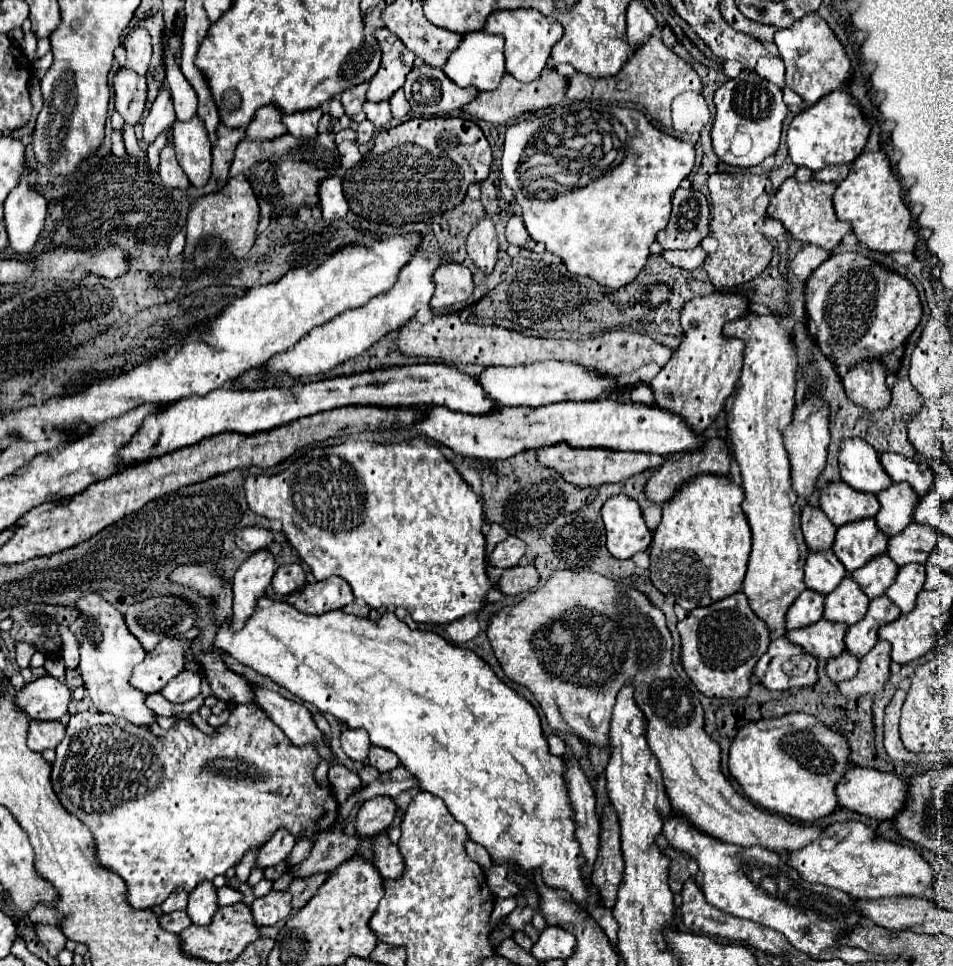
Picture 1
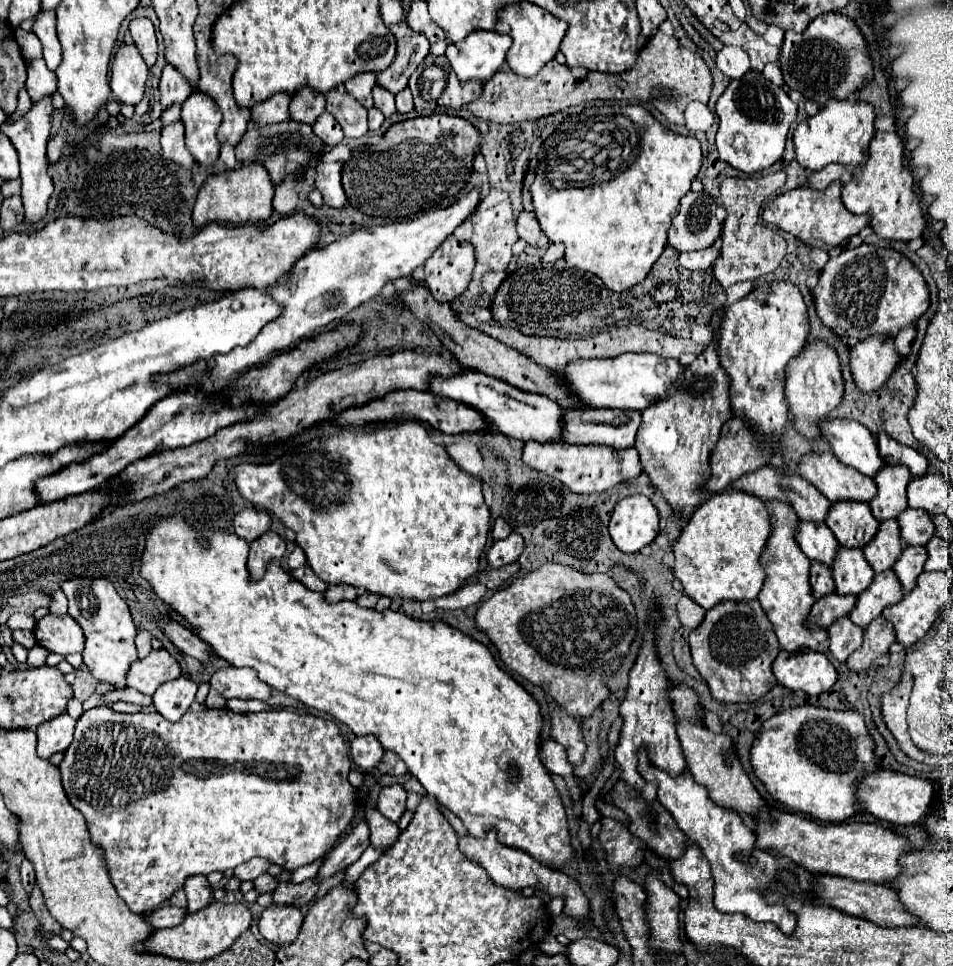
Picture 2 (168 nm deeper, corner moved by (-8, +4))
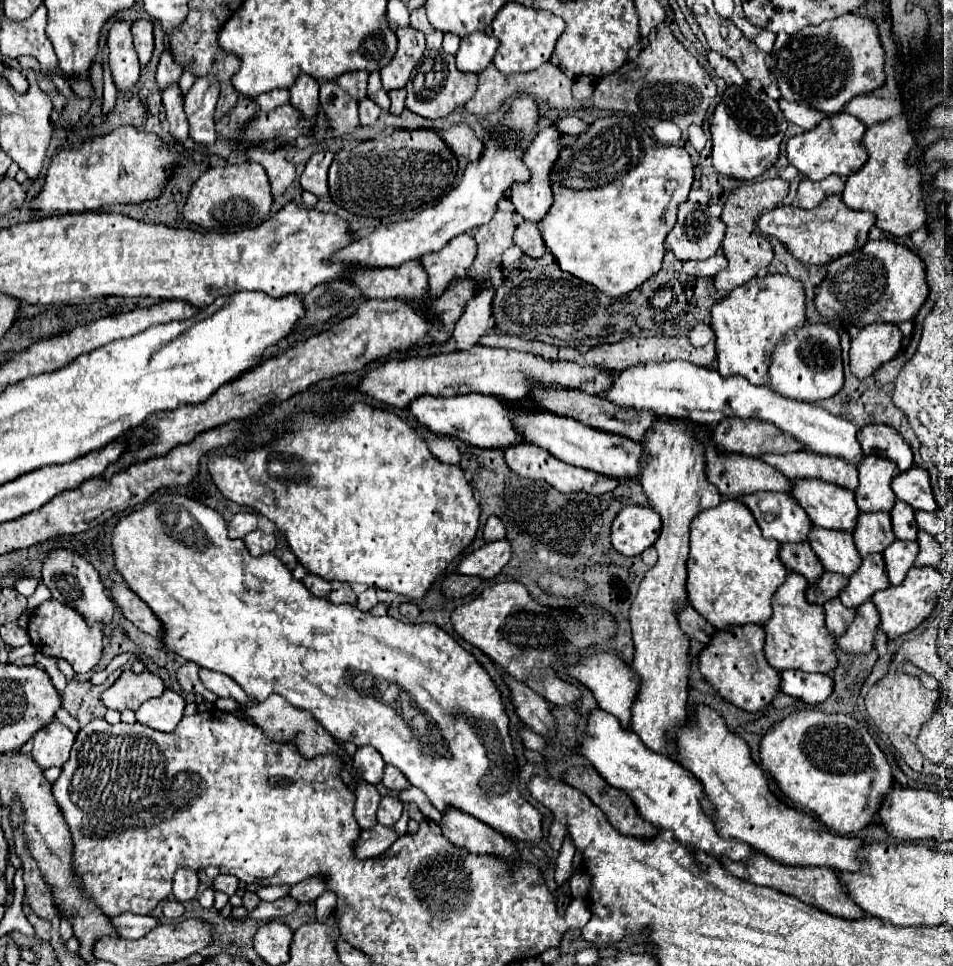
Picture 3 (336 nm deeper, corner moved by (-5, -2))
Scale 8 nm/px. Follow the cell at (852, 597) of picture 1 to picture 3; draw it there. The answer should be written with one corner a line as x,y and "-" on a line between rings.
814,525
810,547
818,555
826,571
850,577
860,567
860,555
848,531
824,531
824,527

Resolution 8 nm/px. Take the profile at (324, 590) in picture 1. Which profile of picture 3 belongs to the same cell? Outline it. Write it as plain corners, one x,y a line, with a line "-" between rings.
342,583
328,595
328,599
332,603
350,603
350,605
354,605
356,603
356,593
350,589
350,585

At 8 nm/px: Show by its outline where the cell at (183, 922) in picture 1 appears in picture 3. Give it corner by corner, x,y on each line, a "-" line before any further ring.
124,913
124,915
108,917
108,919
110,919
116,935
122,937
122,939
140,939
158,925
158,921
152,915

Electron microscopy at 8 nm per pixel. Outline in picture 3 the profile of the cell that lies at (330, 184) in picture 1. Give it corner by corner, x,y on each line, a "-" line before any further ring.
318,151
314,153
308,163
306,163
306,169
304,173
300,175
300,185
302,189
314,193
316,197
322,197
328,193
328,167
334,159
334,153
332,151

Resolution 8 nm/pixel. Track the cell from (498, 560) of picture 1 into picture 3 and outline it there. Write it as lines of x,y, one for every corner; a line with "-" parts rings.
492,541
482,545
480,549
472,551
470,555
462,557
458,563
456,571
460,575
470,575
470,577
480,577
480,579
492,579
496,577
502,567
510,559
510,547
508,541

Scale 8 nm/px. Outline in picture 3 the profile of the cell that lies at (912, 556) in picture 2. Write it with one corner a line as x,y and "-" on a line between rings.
896,539
894,543
890,543
886,549
884,549
884,569
886,569
886,575
888,575
888,581
892,585
900,585
908,573
908,569
914,565
914,559
916,559
916,553
918,553
918,543
912,541
900,541

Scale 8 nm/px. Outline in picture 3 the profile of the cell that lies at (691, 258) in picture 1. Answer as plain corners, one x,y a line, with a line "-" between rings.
718,253
704,261
686,261
684,273
692,275
692,277
714,277
718,271
726,269
726,265
728,265
728,259

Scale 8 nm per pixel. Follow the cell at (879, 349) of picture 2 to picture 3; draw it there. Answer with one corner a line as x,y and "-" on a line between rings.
874,323
862,327
850,343
850,367
860,379
872,375
880,365
900,353
902,333
898,325

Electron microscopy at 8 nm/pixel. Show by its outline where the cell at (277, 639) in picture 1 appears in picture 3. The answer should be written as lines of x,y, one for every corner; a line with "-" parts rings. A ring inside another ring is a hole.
164,493
158,495
154,501
146,503
142,509
132,511
130,515
122,517
112,533
112,551
114,551
114,565
118,569
118,573
124,577
126,585
152,609
152,613
160,619
162,623
162,639
160,639
160,647
166,653
176,653
180,657
184,657
186,661
194,661
200,667
206,667
210,671
216,673
224,673
230,679
234,679
248,697
254,697
256,701
264,701
268,695
278,693
282,695
286,701
290,701
292,705
300,707
300,709
308,709
312,711
312,715
326,727
326,731
340,743
354,743
358,747
364,745
372,745
380,751
380,755
384,757
384,761
388,765
398,767
406,779
410,781
410,785
422,789
426,793
426,797
430,799
430,803
442,813
446,809
446,805
452,805
456,809
462,809
470,815
474,815
476,819
488,823
490,827
494,827
496,831
500,831
504,837
508,839
520,839
520,841
538,841
542,837
542,815
520,797
518,785
516,785
516,757
514,757
514,747
512,747
512,739
508,733
508,715
504,713
504,705
500,701
500,693
494,685
494,681
490,679
490,675
482,669
482,665
474,659
474,655
470,655
468,651
464,651
446,631
442,631
438,625
432,623
402,623
390,615
384,617
374,617
370,613
360,611
354,605
334,605
330,601
326,601
324,597
316,597
312,595
302,581
294,579
290,569
276,559
272,553
264,553
258,557
252,557
248,553
248,549
244,547
242,539
228,539
228,529
226,529
226,521
224,517
202,505
196,499
184,497
184,495
174,495
174,493
-
358,673
364,675
372,675
376,679
386,679
390,683
396,683
402,691
406,691
414,703
414,707
422,709
422,713
428,719
428,735
414,735
412,729
406,725
406,721
402,719
402,715
392,707
392,705
384,705
382,701
376,701
370,695
360,693
360,689
352,687
352,681
-
476,727
484,727
484,739
478,735

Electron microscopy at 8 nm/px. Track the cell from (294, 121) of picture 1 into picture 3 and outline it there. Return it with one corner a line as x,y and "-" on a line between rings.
298,75
296,83
290,87
290,103
306,117
314,117
318,111
318,81
310,75

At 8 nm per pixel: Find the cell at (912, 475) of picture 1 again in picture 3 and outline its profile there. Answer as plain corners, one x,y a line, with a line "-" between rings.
868,423
862,431
858,431
858,443
864,453
882,455
894,461
900,471
908,471
908,467
912,467
912,449
894,427

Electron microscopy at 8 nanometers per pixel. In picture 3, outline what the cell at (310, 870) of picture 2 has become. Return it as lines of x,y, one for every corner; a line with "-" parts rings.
266,885
266,887
260,887
256,891
256,895
262,899
262,901
276,901
280,897
286,897
288,895
288,889
290,887
272,887
272,885

